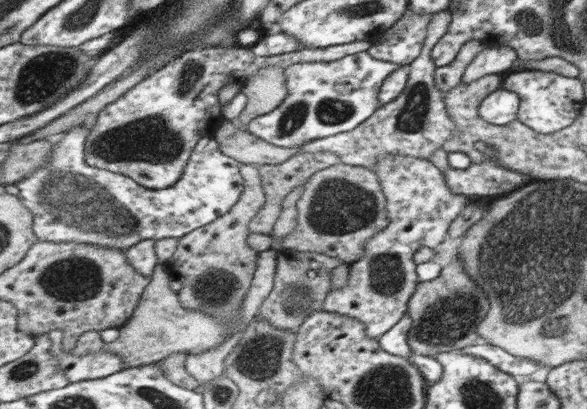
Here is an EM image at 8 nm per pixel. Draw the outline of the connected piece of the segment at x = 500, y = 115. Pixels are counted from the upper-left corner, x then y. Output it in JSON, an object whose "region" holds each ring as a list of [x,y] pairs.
{"region":[[[500,87],[498,91],[482,99],[478,107],[478,115],[492,125],[506,127],[518,119],[518,109],[520,109],[520,97]]]}

